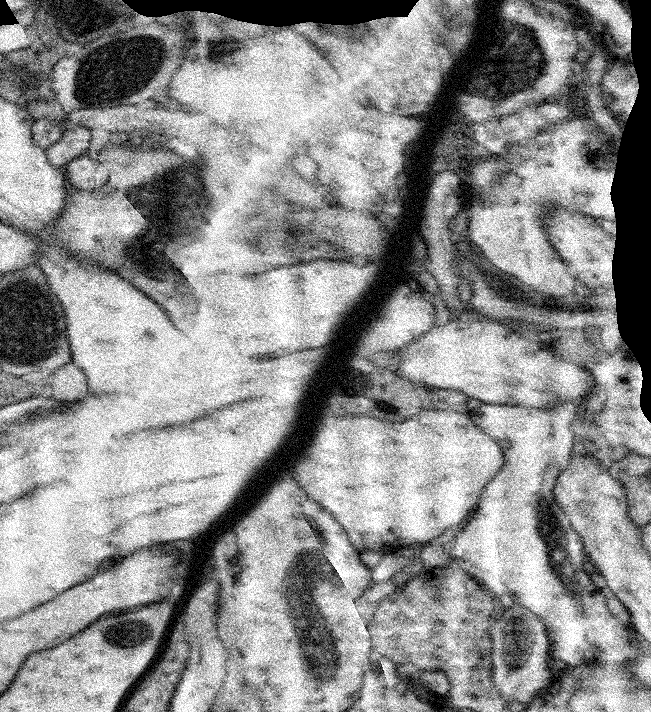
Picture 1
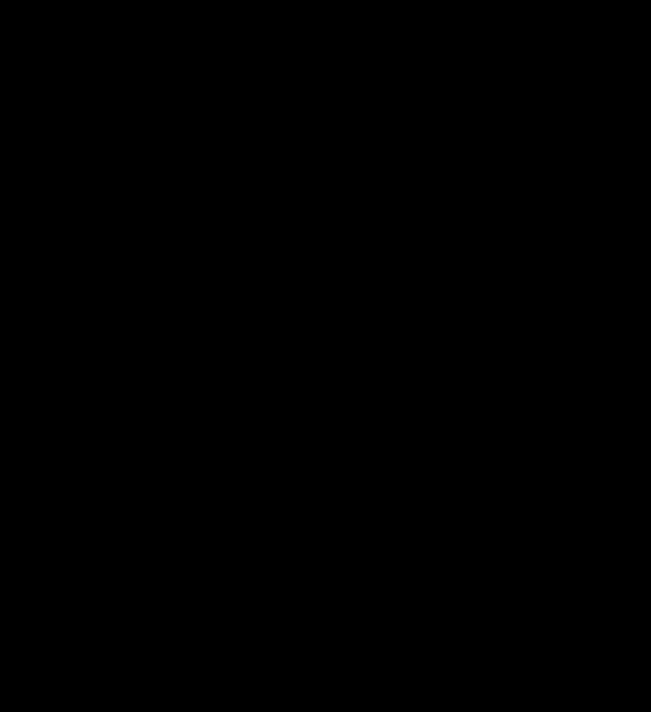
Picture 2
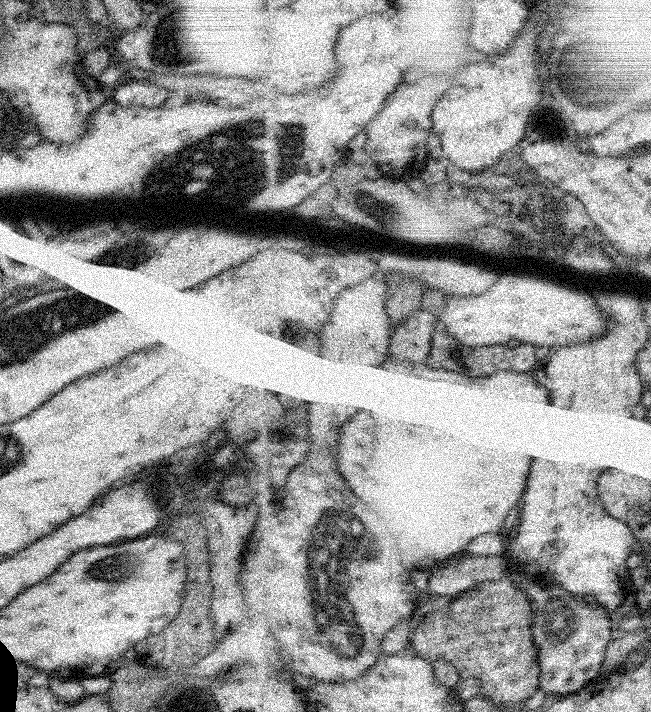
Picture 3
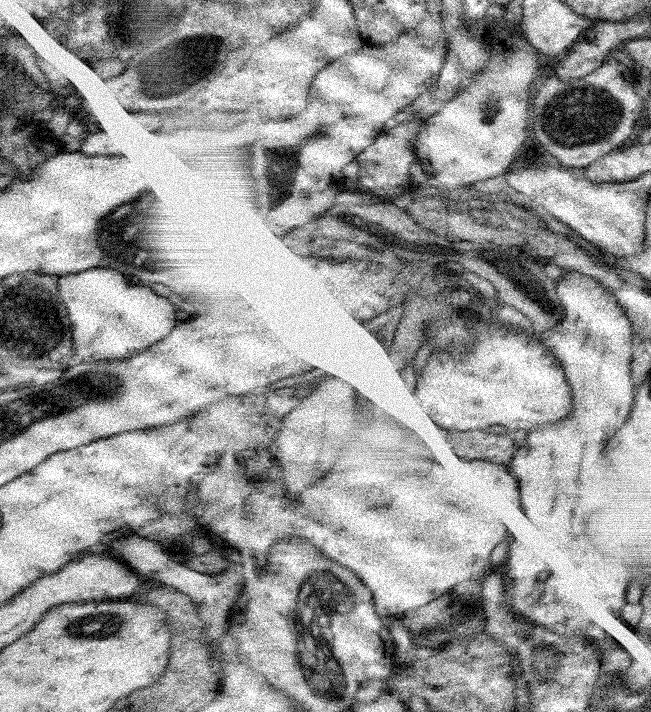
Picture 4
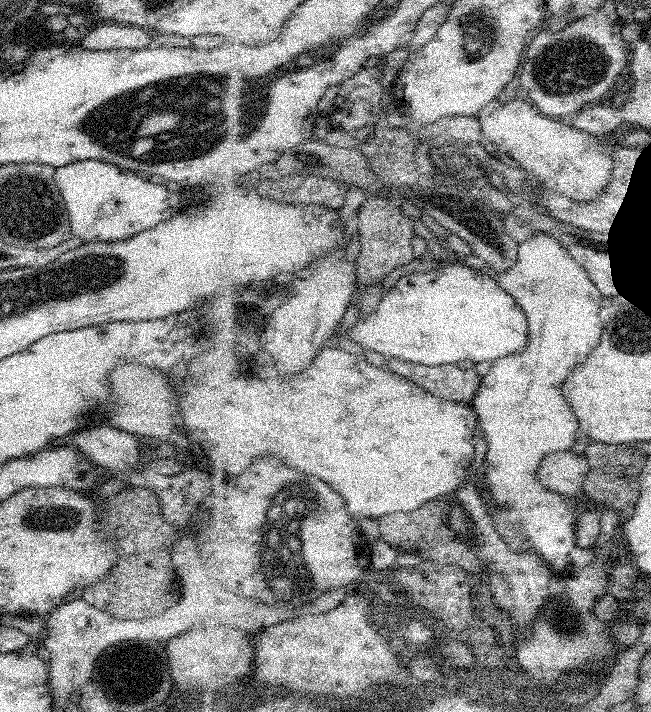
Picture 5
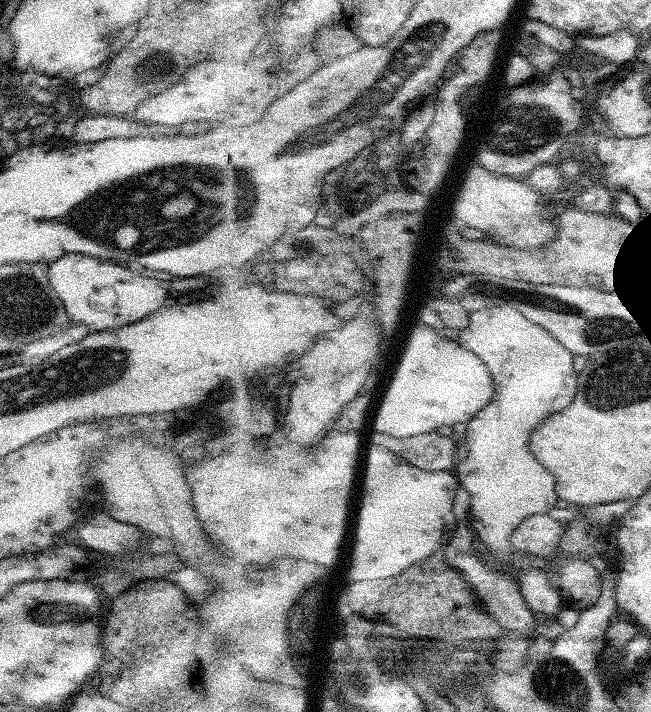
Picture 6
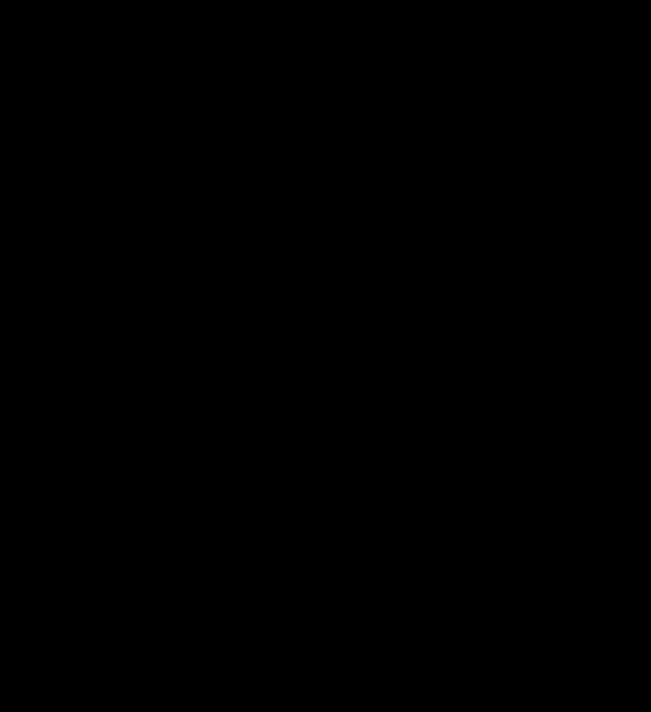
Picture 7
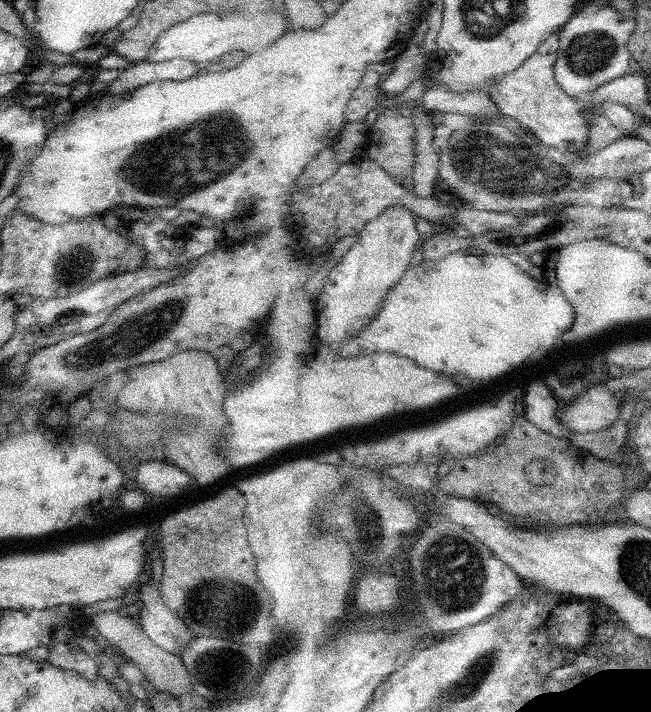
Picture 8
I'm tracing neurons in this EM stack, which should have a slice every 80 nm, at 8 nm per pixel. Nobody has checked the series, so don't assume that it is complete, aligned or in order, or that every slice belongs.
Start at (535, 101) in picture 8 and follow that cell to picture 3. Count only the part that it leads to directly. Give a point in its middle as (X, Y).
(621, 197)

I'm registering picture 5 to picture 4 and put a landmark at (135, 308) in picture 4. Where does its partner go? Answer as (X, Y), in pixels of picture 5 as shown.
(136, 197)

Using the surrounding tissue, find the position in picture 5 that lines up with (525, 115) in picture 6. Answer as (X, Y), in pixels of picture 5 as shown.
(572, 56)

